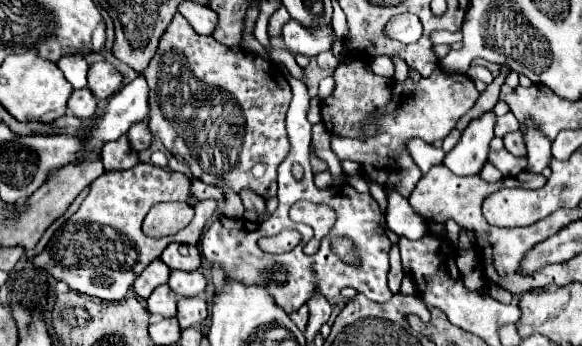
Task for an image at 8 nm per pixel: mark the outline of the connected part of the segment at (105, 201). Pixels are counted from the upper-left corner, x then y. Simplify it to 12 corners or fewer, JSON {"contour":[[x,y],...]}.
{"contour":[[153,164],[105,172],[31,258],[71,290],[123,300],[169,242],[197,244],[217,202],[165,238],[141,222],[187,202]]}

